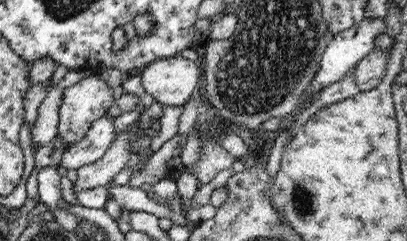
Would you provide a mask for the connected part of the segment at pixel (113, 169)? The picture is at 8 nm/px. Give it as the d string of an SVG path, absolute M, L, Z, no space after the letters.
M158 101L151 103L150 107L137 118L136 126L129 131L124 129L115 136L114 142L107 148L102 158L77 168L78 177L75 185L72 185L73 193L97 186L108 186L122 169L134 161L135 154L132 153L134 141L157 136L158 130L150 125L150 120L161 120L164 116L164 107L166 106L162 109Z

